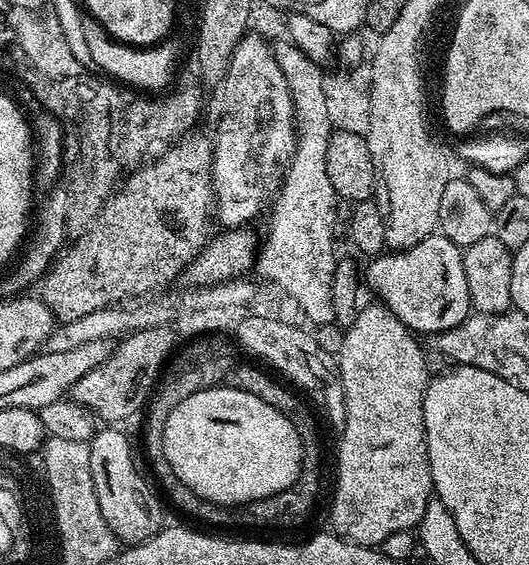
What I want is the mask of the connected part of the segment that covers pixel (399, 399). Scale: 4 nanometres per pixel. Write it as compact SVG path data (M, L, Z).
M363 305L356 324L347 328L341 337L342 347L336 350L336 361L344 388L346 422L340 428L338 487L334 490L334 507L330 514L334 517L333 529L349 543L378 548L392 532L414 530L432 497L434 481L430 475L424 428L424 392L432 370L426 367L426 358L415 335L387 306Z

